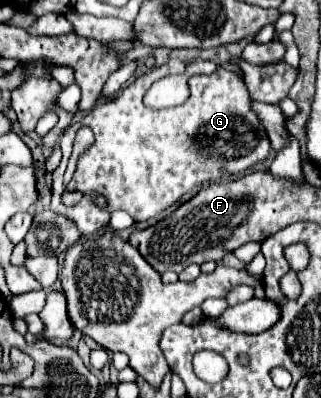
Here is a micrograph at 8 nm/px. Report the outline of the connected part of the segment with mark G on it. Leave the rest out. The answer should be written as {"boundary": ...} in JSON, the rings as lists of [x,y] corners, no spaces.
{"boundary":[[[169,58],[165,64],[153,66],[149,72],[137,76],[135,82],[131,82],[131,86],[127,86],[115,100],[97,104],[97,106],[83,118],[81,124],[83,124],[83,126],[89,126],[89,128],[93,130],[95,142],[93,142],[93,146],[89,146],[89,148],[79,156],[79,160],[77,160],[77,170],[75,170],[75,174],[73,174],[73,180],[65,186],[65,190],[67,190],[67,192],[99,192],[99,194],[103,194],[103,196],[109,200],[109,206],[107,206],[105,210],[99,210],[95,204],[89,202],[89,198],[85,198],[83,202],[77,202],[75,206],[65,206],[65,204],[61,202],[61,198],[57,198],[57,194],[55,194],[55,198],[51,200],[51,210],[59,212],[59,214],[65,214],[69,220],[73,220],[73,222],[79,226],[79,230],[81,230],[83,234],[93,236],[93,234],[101,234],[101,232],[107,228],[107,224],[109,224],[109,214],[111,214],[113,210],[125,210],[125,212],[129,212],[135,220],[147,220],[147,218],[151,218],[151,216],[163,212],[165,208],[169,208],[169,206],[173,206],[173,204],[181,204],[181,198],[183,198],[185,194],[189,194],[195,186],[205,184],[205,182],[211,182],[211,180],[217,180],[217,178],[223,178],[223,176],[239,174],[239,172],[243,172],[243,170],[251,168],[253,164],[257,164],[257,162],[261,162],[261,160],[267,158],[267,154],[269,154],[269,140],[267,140],[267,134],[263,134],[263,126],[259,126],[259,120],[255,118],[255,114],[253,114],[251,108],[249,108],[251,98],[249,98],[249,92],[247,92],[245,84],[243,84],[243,78],[241,78],[239,74],[235,74],[235,72],[229,72],[229,70],[225,70],[225,68],[217,68],[217,70],[215,70],[213,74],[209,74],[209,76],[193,76],[193,78],[189,78],[189,98],[187,98],[181,106],[163,108],[163,110],[153,110],[153,108],[147,108],[147,106],[143,104],[143,96],[145,96],[145,92],[149,90],[149,86],[151,86],[155,80],[165,78],[165,76],[173,76],[173,74],[183,74],[183,68],[185,68],[185,66],[183,66],[181,60]]]}

